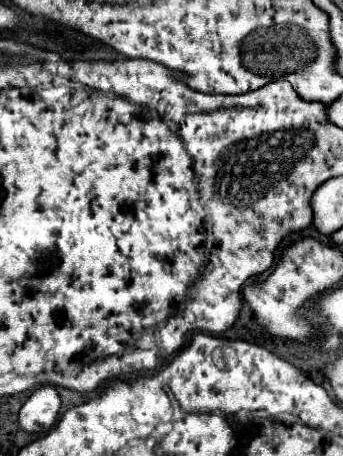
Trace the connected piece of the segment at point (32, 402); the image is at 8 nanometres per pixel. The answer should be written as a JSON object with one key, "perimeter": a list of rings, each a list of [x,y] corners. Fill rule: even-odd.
{"perimeter":[[[42,385],[22,405],[18,423],[28,433],[44,433],[54,425],[58,409],[60,409],[60,395],[56,387]]]}

